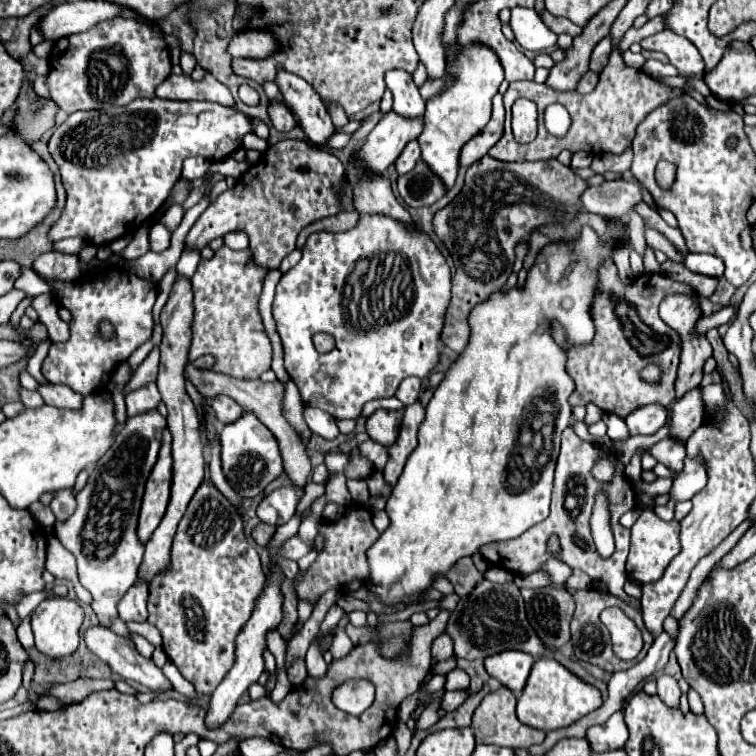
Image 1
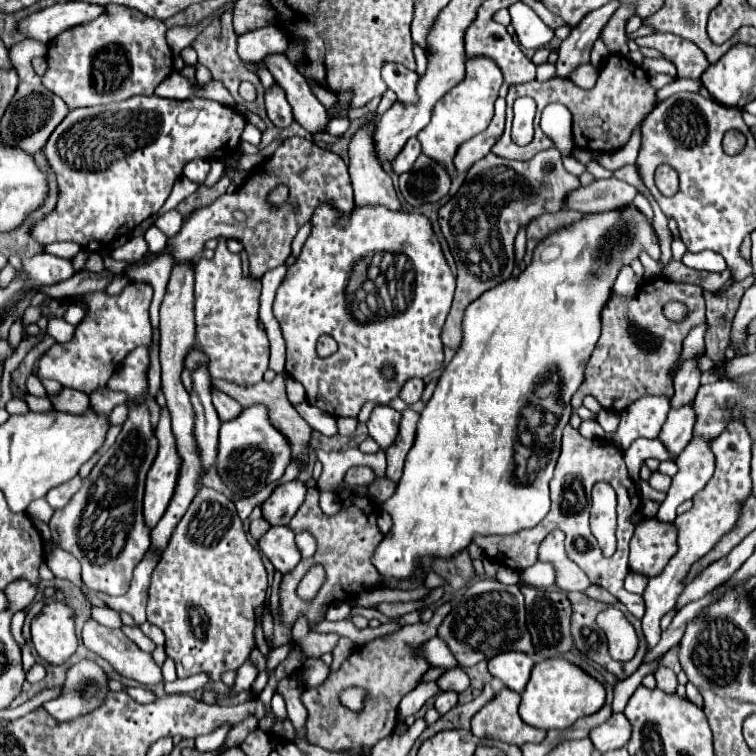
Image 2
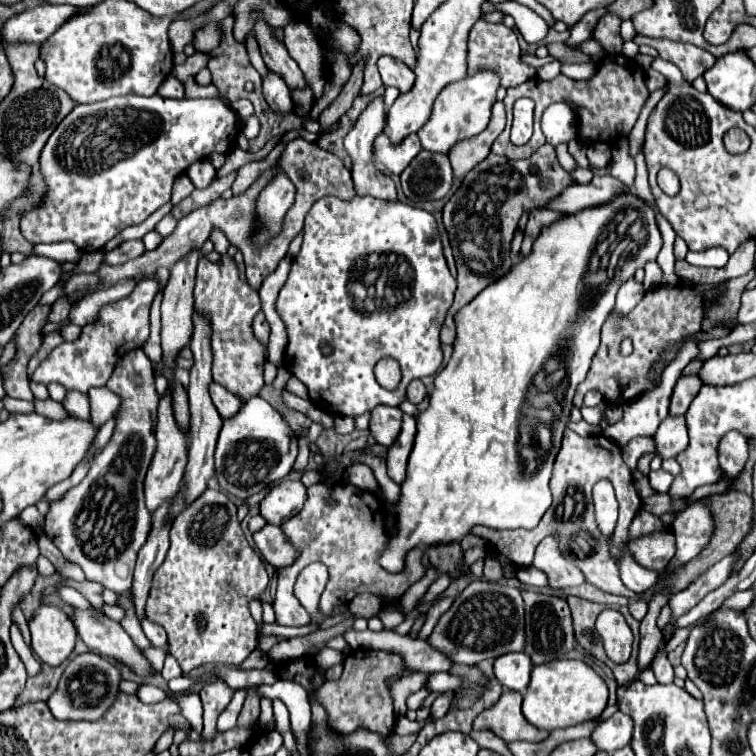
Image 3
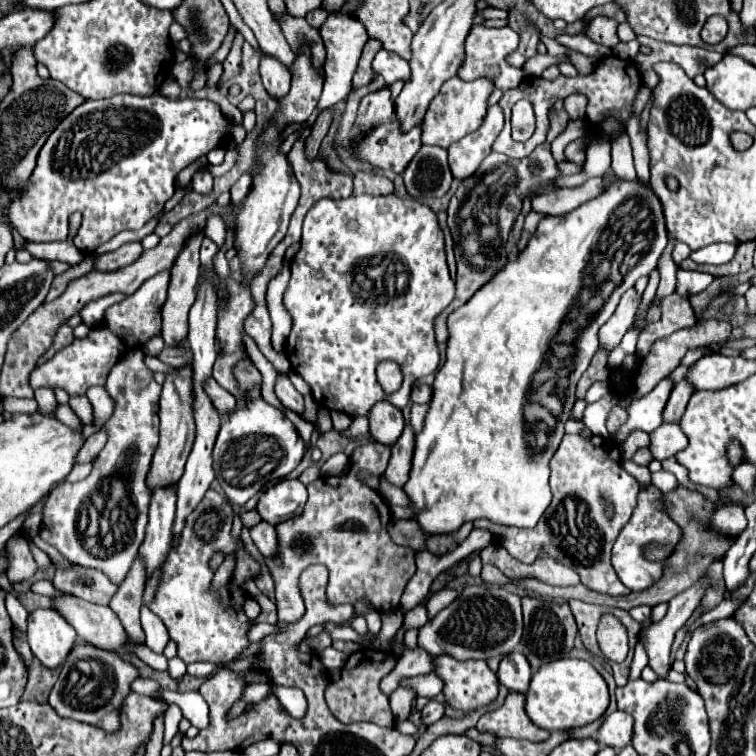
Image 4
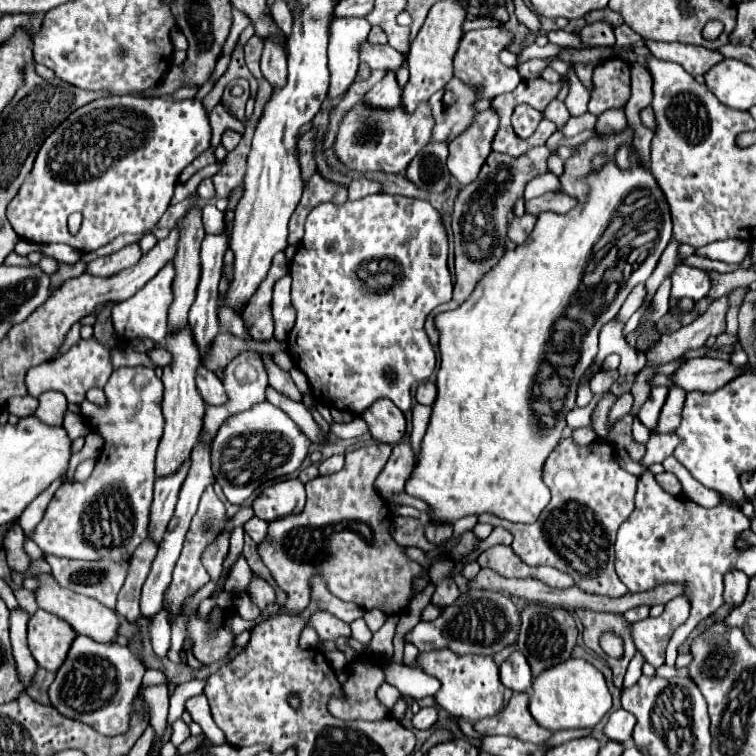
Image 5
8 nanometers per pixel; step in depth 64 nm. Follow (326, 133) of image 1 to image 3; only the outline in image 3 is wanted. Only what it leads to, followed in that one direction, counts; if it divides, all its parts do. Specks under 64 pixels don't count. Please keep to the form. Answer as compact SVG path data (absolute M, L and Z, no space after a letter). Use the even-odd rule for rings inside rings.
M260 20L260 22L256 22L254 32L256 32L258 44L260 44L260 54L262 54L264 62L266 62L266 66L268 66L268 70L280 74L282 80L286 82L286 86L290 88L290 92L304 90L306 88L306 80L304 80L302 70L288 56L286 46L272 38L272 28Z

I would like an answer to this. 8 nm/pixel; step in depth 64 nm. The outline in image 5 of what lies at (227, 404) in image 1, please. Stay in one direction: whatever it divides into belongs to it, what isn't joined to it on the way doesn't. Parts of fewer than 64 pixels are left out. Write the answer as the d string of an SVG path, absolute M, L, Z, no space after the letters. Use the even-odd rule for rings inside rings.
M204 366L198 368L196 382L198 382L198 392L200 392L200 396L204 398L206 404L220 406L220 404L224 404L228 400L226 390L224 390L224 384L208 368L204 368Z

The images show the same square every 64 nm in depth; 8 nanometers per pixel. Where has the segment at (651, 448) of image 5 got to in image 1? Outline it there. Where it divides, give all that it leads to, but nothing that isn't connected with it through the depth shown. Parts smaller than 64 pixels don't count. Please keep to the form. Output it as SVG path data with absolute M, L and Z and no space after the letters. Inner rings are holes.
M698 386L682 396L678 402L674 402L670 436L676 436L678 440L688 440L688 436L704 422L704 402L700 392L702 388Z

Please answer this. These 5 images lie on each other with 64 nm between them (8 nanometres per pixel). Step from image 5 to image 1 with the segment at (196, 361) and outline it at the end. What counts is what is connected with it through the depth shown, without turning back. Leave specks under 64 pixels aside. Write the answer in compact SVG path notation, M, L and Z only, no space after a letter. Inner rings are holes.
M164 430L164 442L162 442L162 450L158 456L158 462L146 482L146 492L142 498L142 508L140 508L140 518L138 518L138 540L142 544L146 544L152 536L152 532L158 528L168 500L170 500L170 476L172 476L172 454L170 454L170 432Z

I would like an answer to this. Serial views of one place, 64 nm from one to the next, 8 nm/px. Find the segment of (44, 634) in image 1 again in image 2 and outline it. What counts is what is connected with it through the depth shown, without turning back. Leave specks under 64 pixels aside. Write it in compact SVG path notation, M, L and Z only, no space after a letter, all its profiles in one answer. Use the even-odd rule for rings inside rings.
M48 602L32 620L32 642L50 664L64 664L78 648L74 632L76 612L64 602Z

